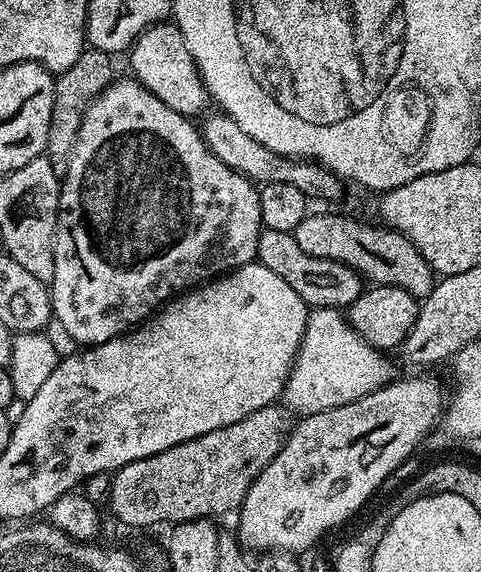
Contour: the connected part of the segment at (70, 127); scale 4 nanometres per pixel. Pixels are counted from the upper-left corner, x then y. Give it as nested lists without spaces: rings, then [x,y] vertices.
[[[88,47],[80,54],[78,61],[74,61],[74,65],[70,65],[70,69],[59,72],[54,89],[54,109],[50,113],[50,133],[46,137],[44,146],[50,165],[54,165],[56,175],[63,177],[66,173],[70,153],[86,109],[100,96],[101,91],[106,90],[114,82],[112,63],[114,63],[113,56]]]

